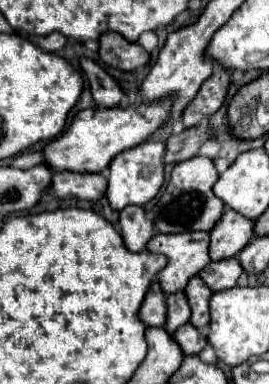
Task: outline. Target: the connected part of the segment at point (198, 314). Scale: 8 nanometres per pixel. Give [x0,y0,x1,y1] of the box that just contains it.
[184,277,212,333]

